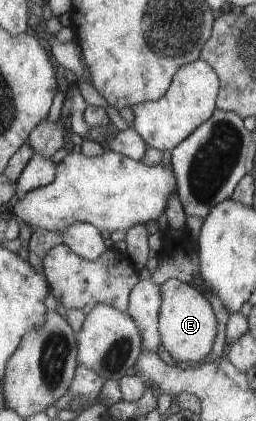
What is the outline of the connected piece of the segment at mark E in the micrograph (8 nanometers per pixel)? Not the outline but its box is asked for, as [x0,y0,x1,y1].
[159,279,217,366]

